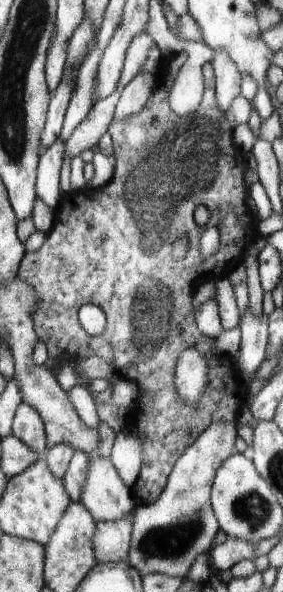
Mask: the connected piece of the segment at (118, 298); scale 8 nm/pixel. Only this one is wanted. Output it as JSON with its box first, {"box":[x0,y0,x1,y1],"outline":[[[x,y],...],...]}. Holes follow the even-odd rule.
{"box":[17,53,260,506],"outline":[[[179,53],[166,60],[155,74],[156,87],[152,95],[136,115],[121,120],[113,117],[107,132],[113,145],[113,178],[99,190],[85,188],[61,194],[54,208],[53,228],[41,248],[22,256],[17,276],[35,289],[38,309],[32,316],[34,331],[38,340],[45,343],[49,359],[62,363],[99,357],[118,373],[119,379],[125,378],[140,389],[141,399],[127,408],[134,412],[132,431],[138,433],[142,443],[142,465],[132,492],[143,506],[152,505],[161,496],[177,459],[210,424],[235,421],[241,410],[248,406],[244,399],[248,387],[243,384],[231,359],[216,351],[215,339],[199,332],[191,296],[206,280],[229,275],[243,261],[246,246],[260,235],[252,208],[246,202],[245,152],[233,143],[233,127],[217,106],[212,64],[202,66],[204,95],[191,117],[177,116],[168,103],[170,88],[187,57],[188,54]],[[199,204],[210,212],[210,219],[201,226],[193,219],[193,212]],[[209,227],[217,227],[222,239],[217,252],[203,258],[200,238]],[[178,238],[187,238],[190,242],[188,253],[181,260],[172,257],[172,242]],[[84,304],[94,304],[105,313],[105,332],[91,336],[83,330],[78,312]],[[187,347],[198,348],[209,364],[206,389],[195,405],[185,405],[174,389],[174,366],[180,352]]]}

